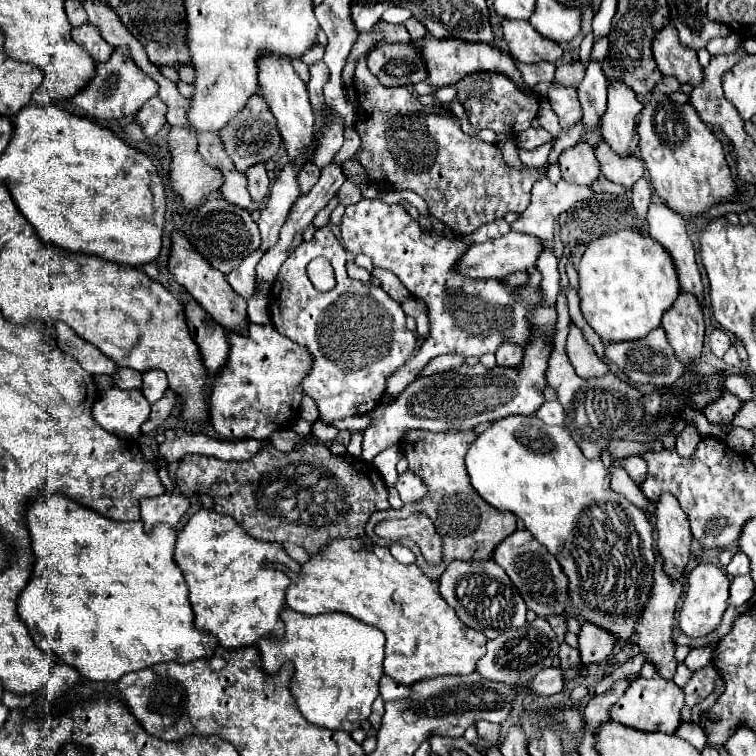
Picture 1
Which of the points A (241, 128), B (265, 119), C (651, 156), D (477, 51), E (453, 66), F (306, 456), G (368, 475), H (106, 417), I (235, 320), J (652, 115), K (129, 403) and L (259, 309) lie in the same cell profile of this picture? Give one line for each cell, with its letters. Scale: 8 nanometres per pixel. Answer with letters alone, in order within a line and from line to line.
A B
C J
D E
F G
H K
I
L

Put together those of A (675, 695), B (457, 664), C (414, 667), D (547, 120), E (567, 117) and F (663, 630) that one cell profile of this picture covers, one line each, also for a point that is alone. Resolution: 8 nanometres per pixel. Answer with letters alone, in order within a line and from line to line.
A
B C
D
E
F

